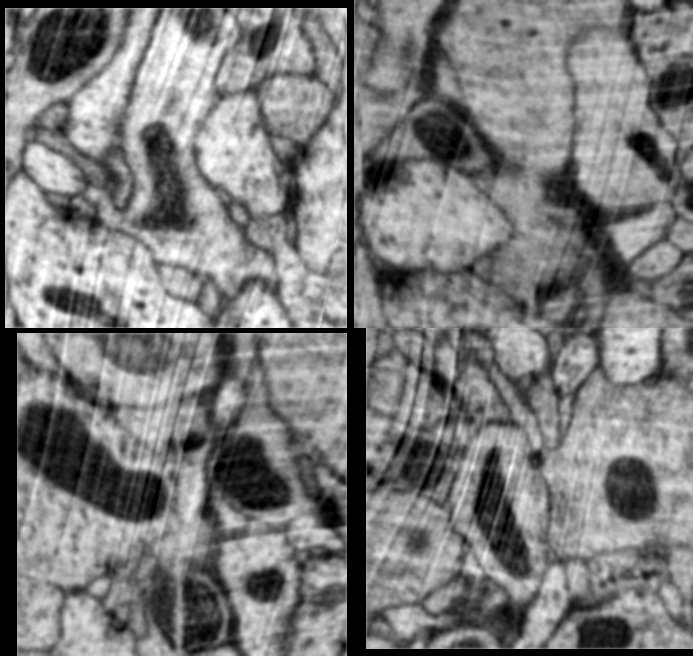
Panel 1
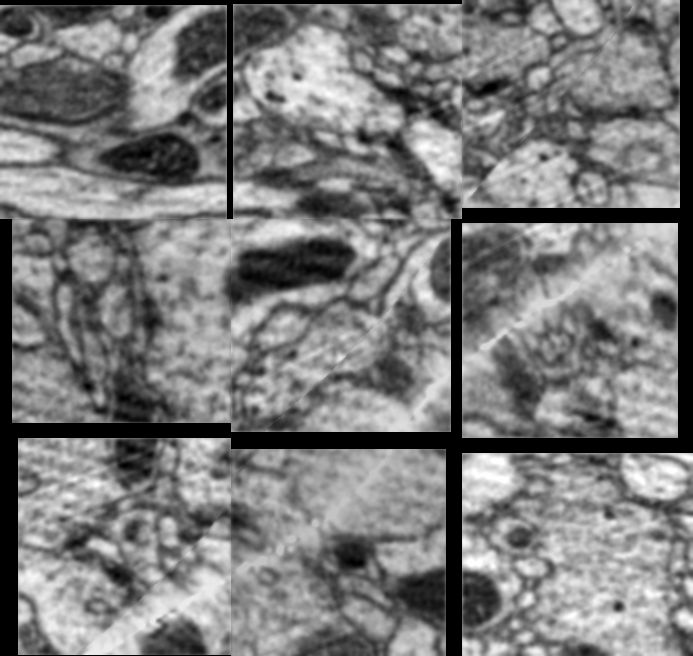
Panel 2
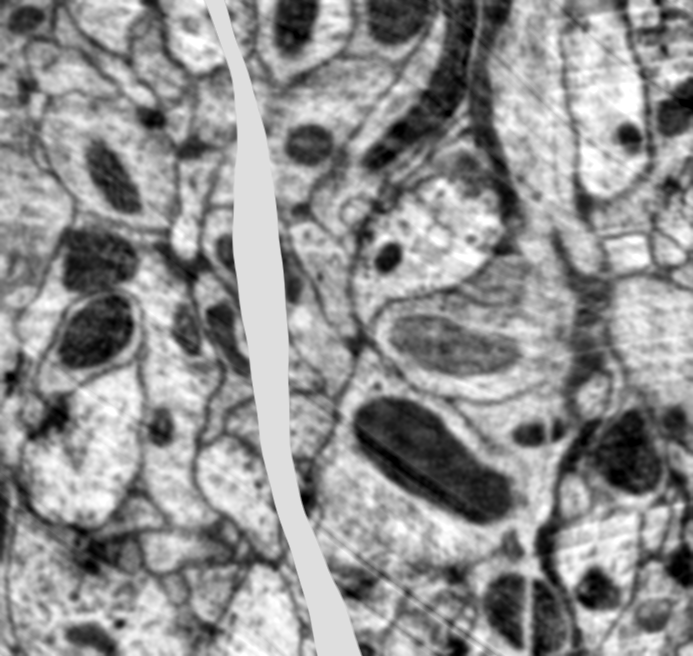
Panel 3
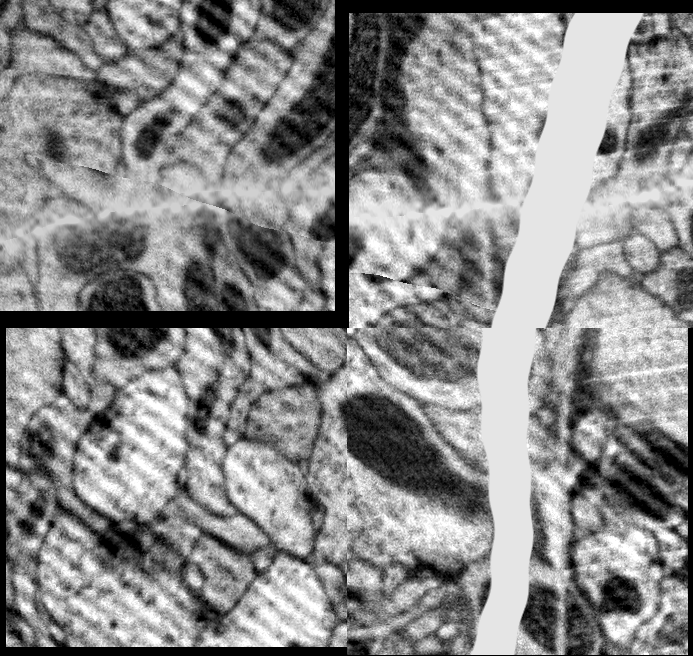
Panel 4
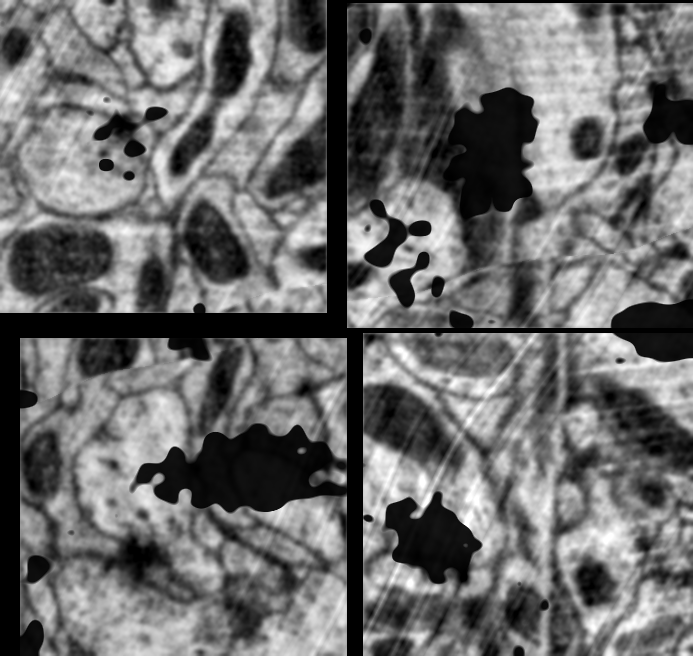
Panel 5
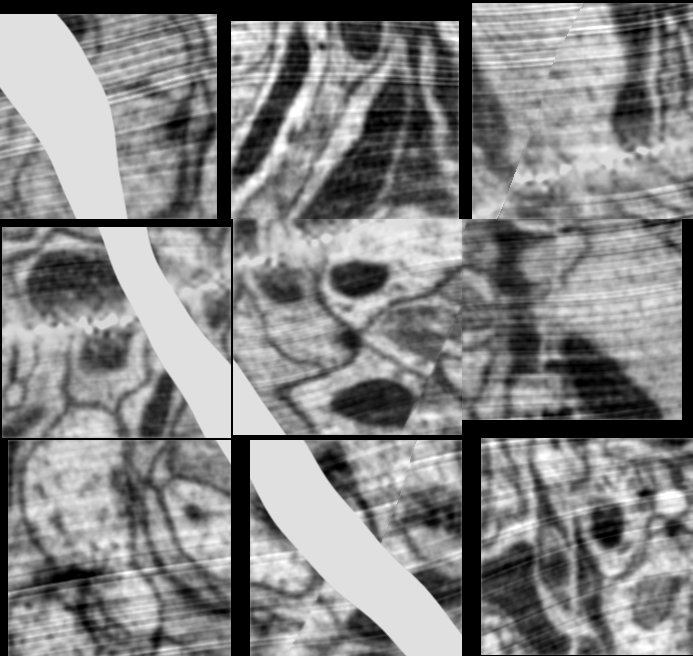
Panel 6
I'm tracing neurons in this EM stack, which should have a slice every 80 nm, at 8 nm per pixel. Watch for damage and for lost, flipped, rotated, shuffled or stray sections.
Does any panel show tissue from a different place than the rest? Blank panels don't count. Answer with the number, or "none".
2

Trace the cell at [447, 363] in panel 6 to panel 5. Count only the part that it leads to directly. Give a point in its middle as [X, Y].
[481, 418]

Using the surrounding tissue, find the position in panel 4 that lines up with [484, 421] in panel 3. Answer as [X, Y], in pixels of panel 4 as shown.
[464, 433]

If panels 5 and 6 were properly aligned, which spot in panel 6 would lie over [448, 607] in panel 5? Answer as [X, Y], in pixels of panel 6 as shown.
[488, 574]

